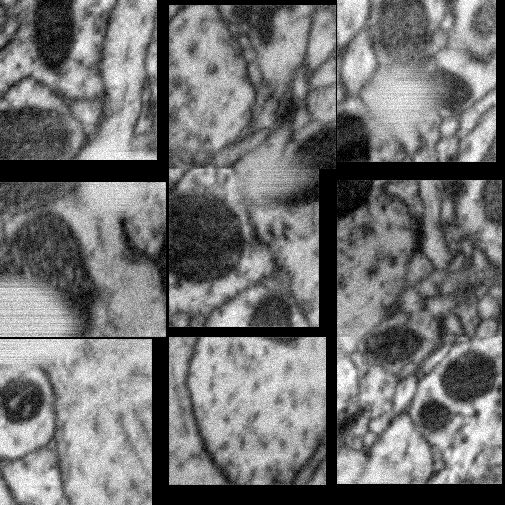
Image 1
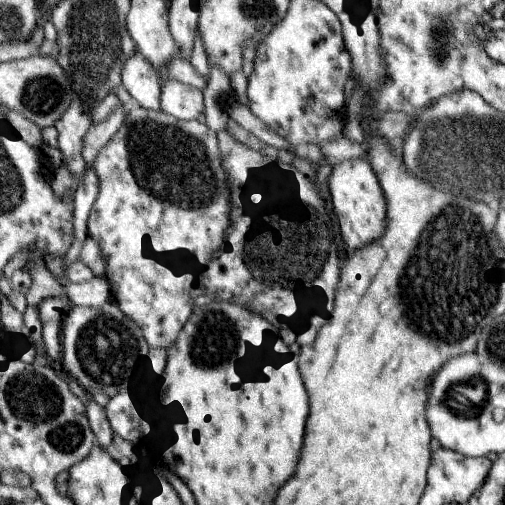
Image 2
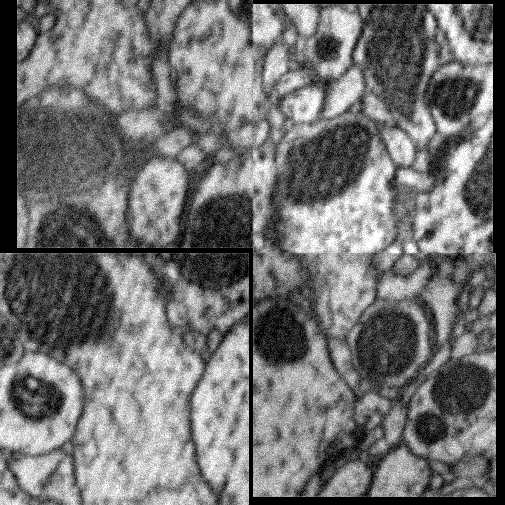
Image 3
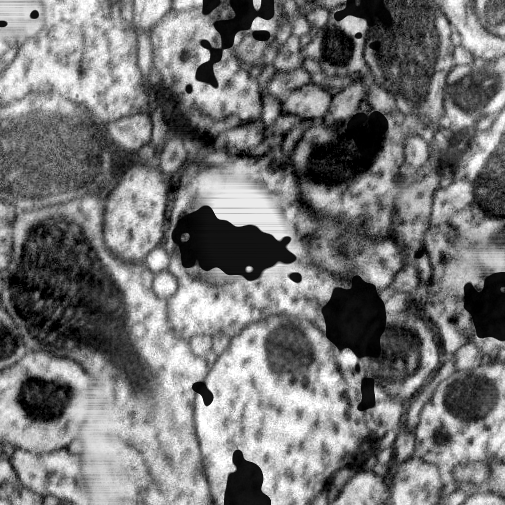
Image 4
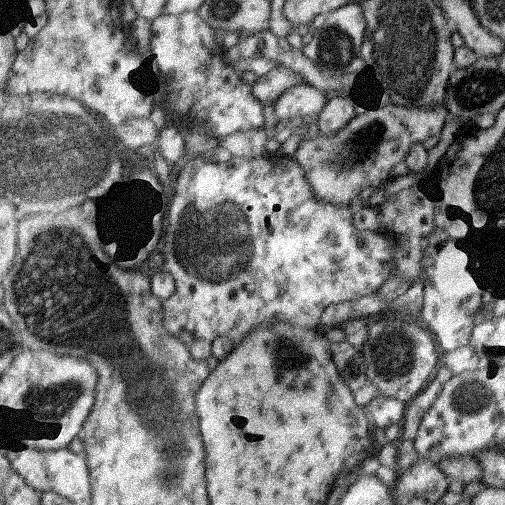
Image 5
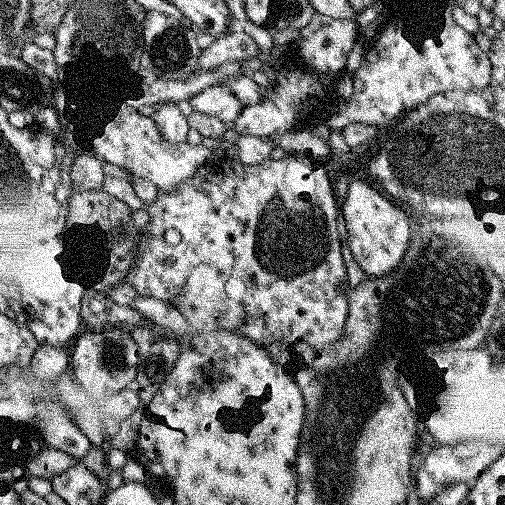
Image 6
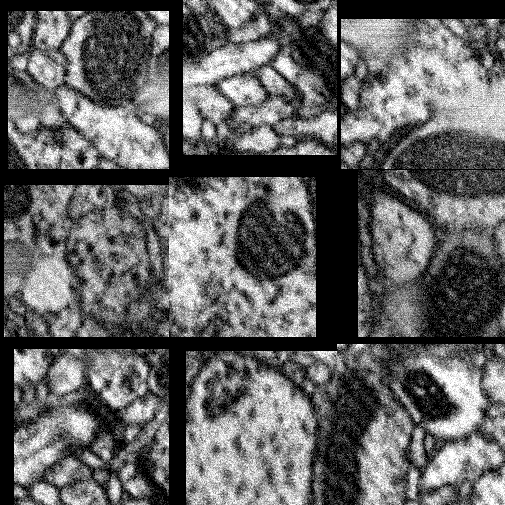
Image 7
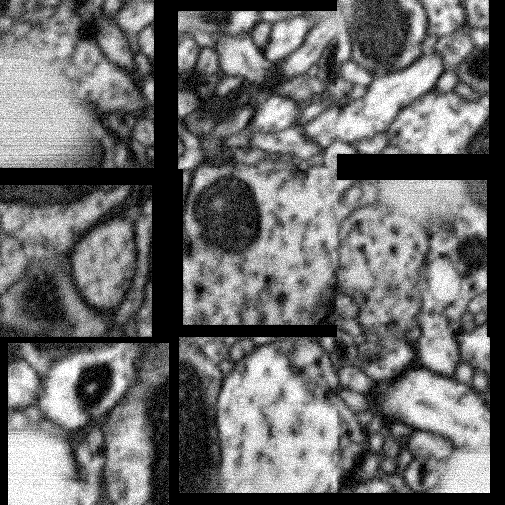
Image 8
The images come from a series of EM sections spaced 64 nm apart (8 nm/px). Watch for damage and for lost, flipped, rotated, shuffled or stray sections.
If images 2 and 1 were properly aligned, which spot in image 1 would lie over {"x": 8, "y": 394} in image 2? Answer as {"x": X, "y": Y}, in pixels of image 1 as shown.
{"x": 492, "y": 373}

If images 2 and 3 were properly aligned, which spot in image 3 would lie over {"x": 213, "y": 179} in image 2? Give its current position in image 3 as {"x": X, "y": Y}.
{"x": 278, "y": 182}

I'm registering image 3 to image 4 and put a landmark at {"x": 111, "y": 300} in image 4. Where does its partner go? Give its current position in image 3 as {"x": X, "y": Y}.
{"x": 107, "y": 300}

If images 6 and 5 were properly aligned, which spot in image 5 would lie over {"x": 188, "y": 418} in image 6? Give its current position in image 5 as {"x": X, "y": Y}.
{"x": 316, "y": 418}

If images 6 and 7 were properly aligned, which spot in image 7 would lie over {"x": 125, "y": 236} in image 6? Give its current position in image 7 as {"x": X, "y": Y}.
{"x": 129, "y": 252}

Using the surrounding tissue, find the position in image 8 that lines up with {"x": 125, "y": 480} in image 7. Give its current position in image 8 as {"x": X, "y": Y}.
{"x": 377, "y": 456}

